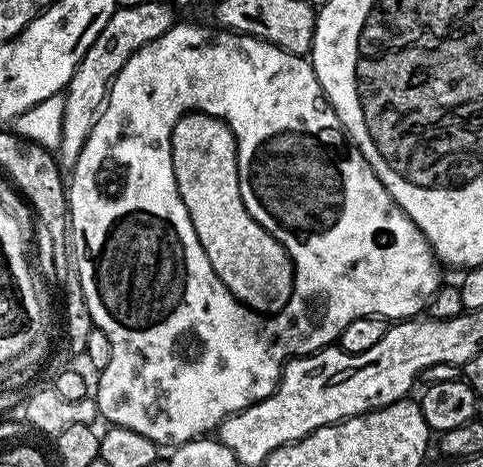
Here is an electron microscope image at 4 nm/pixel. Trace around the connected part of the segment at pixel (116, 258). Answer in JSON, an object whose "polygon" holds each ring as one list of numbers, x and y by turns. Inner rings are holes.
{"polygon":[[175,23,174,27,168,30,168,34,160,34,156,42,148,42,148,46,136,50,136,54,132,54,128,62,124,62,124,70,116,74,114,83,110,85,110,94,88,134,88,142,84,142,84,150,80,150,80,158,76,158,72,169,74,177,69,177,68,180,68,232,72,237,73,267,76,269,80,286,83,287,84,300,87,302,93,327,104,330,104,334,108,334,108,342,112,342,112,358,108,358,108,366,104,366,104,370,97,373,98,389,95,392,93,389,92,400,94,396,98,403,98,412,107,420,107,425,136,430,136,434,152,438,152,442,159,446,177,446,205,437,213,433,226,417,235,416,257,400,268,398,274,393,287,360,291,357,308,356,323,346,333,345,344,326,348,326,348,322,356,318,380,316,387,321,397,322,403,318,417,317,421,313,418,311,421,308,423,311,429,305,440,283,440,264,430,248,430,243,412,222,412,218,408,218,402,207,390,197,372,166,348,139,346,129,339,122,330,101,322,93,313,63,305,55,288,53,262,39,210,28,205,28,202,24],[189,112,202,112,218,117,230,127,238,146,239,186,244,206,248,206,248,214,252,214,252,218,256,218,256,222,260,222,260,226,264,226,264,230,268,230,268,234,272,234,272,238,276,238,276,242,284,246,294,264,294,293,284,307,271,316,247,308,229,292,224,282,216,278,208,262,208,254,204,254,204,246,200,246,200,238,196,238,192,218,188,218,188,210,177,190,170,145,177,120],[317,300,322,303,322,313,318,316,318,324,314,324,310,307],[185,336,198,340,198,353,191,360,182,353,182,348,178,345]]}

